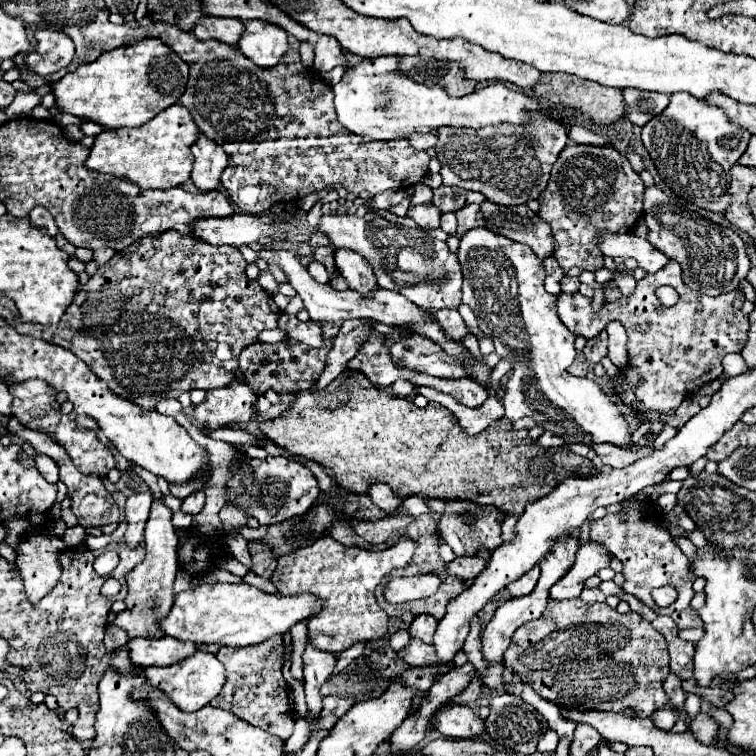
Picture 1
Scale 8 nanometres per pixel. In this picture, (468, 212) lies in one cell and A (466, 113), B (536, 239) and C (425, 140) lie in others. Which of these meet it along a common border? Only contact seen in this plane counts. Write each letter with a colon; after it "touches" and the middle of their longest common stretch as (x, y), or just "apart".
A: apart
B: touches (482, 215)
C: apart

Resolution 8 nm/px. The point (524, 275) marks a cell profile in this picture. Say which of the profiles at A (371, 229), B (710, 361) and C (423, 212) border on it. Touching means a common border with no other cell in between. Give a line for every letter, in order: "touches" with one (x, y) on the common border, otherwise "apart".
A: touches (462, 277)
B: touches (558, 314)
C: apart

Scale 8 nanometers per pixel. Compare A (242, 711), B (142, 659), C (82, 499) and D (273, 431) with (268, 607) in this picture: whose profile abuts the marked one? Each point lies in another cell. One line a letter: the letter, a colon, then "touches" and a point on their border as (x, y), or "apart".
A: touches (252, 644)
B: touches (182, 640)
C: apart
D: apart

